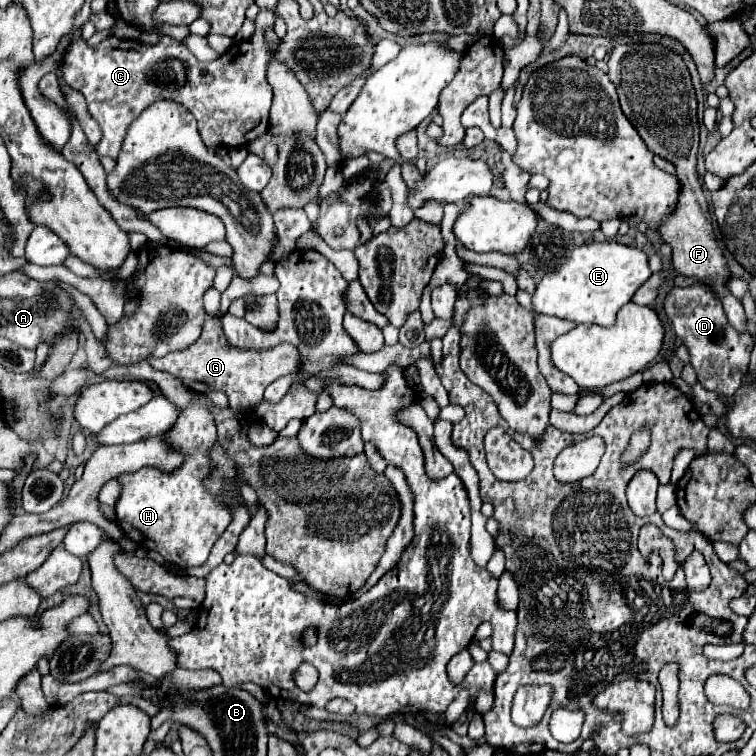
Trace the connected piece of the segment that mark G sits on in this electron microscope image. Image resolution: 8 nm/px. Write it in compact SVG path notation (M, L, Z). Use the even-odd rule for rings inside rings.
M207 317L205 321L218 321L218 326L217 323L204 323L200 337L191 347L162 358L149 357L150 365L175 375L193 391L223 391L229 399L229 407L237 413L251 411L263 399L263 391L269 383L283 375L291 375L293 367L297 367L297 349L289 347L289 343L281 343L269 351L233 351L225 339L219 319Z

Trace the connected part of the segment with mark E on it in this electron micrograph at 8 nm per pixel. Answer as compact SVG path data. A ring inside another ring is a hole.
M617 241L579 245L573 249L573 255L565 265L543 277L533 295L533 305L541 315L555 315L575 323L613 327L617 311L631 301L635 291L649 277L649 259L639 247L623 245Z

